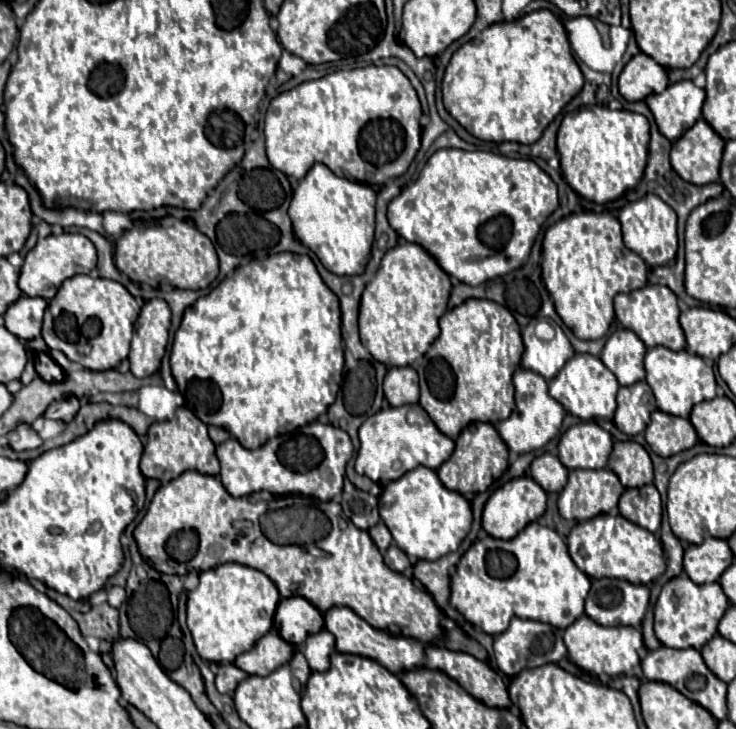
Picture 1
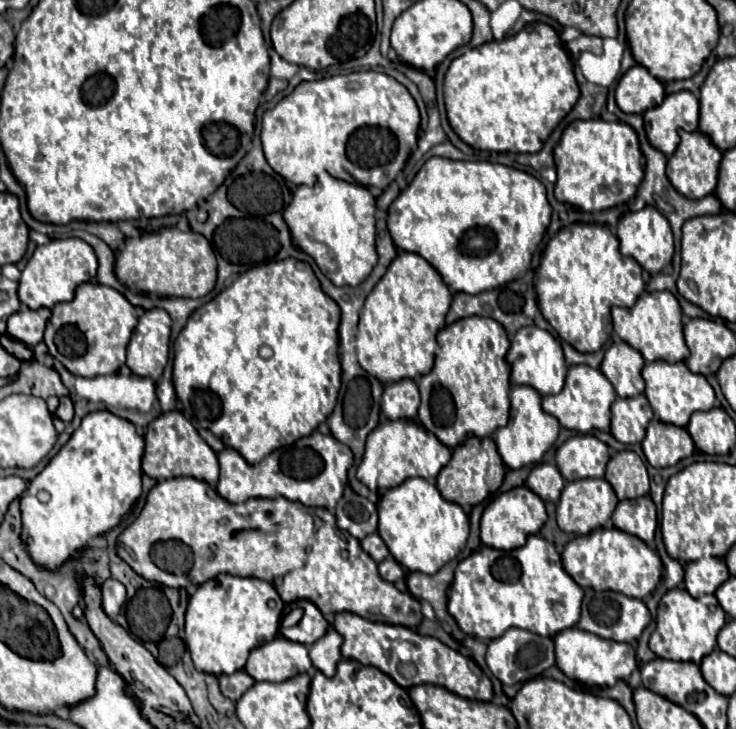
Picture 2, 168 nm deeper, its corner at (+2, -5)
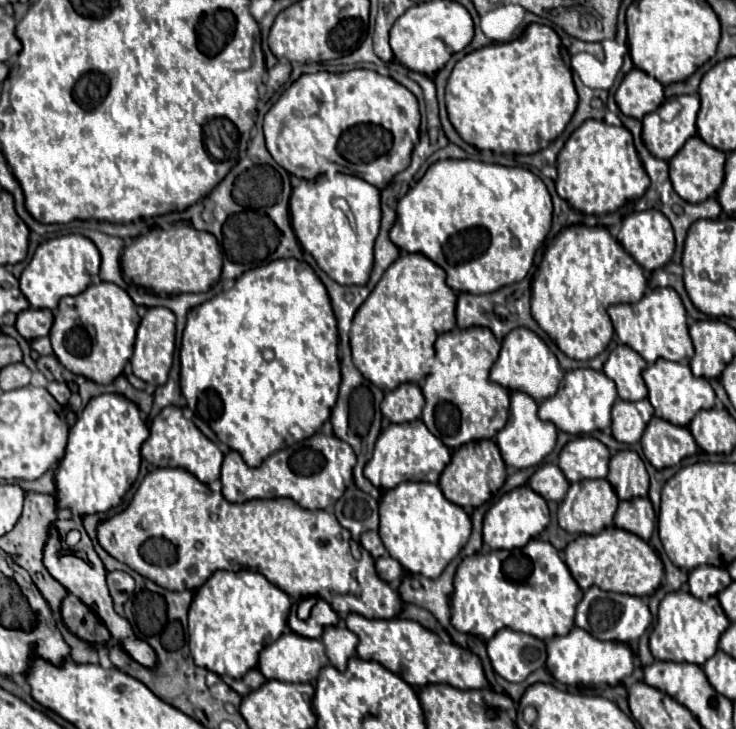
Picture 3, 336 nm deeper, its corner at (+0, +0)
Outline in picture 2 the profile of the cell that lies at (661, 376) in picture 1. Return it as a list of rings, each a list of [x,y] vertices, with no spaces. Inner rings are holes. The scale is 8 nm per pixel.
[[[666,361],[646,363],[642,369],[642,379],[646,383],[644,393],[652,405],[654,417],[658,421],[686,427],[688,419],[694,411],[708,411],[714,407],[714,401],[716,401],[714,389],[706,381],[706,377],[692,373],[684,363],[666,363]]]

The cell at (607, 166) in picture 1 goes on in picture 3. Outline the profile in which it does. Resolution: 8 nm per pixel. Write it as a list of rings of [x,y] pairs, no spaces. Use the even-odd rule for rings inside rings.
[[[586,120],[570,134],[558,154],[556,192],[572,208],[584,214],[616,212],[622,204],[642,198],[648,186],[650,178],[646,170],[642,170],[632,134],[624,126],[610,126],[602,120]]]

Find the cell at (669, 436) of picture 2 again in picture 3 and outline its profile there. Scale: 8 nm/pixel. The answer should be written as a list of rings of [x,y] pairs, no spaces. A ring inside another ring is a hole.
[[[652,418],[642,434],[642,450],[654,468],[678,464],[682,458],[692,456],[698,446],[686,426],[670,424],[662,418]]]

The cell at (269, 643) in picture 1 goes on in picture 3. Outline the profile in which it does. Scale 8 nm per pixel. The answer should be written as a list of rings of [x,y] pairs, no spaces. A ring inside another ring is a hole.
[[[294,632],[282,634],[276,642],[266,646],[258,660],[258,670],[266,680],[274,678],[282,682],[314,684],[322,666],[328,666],[322,642],[302,638]]]

